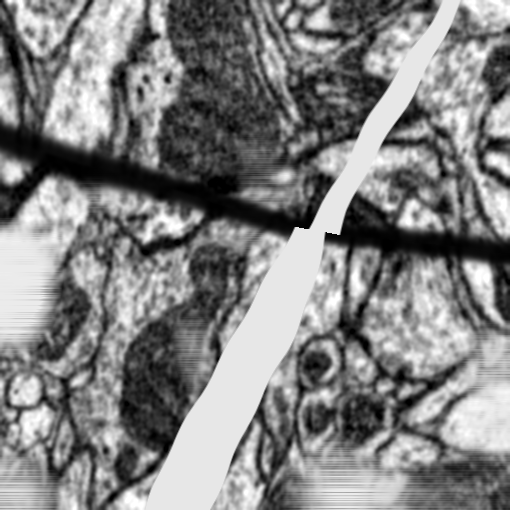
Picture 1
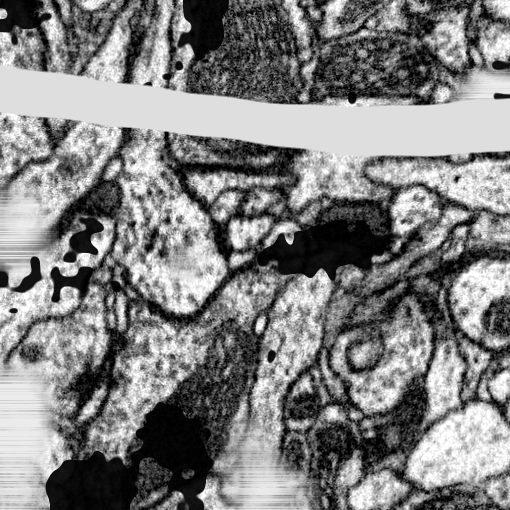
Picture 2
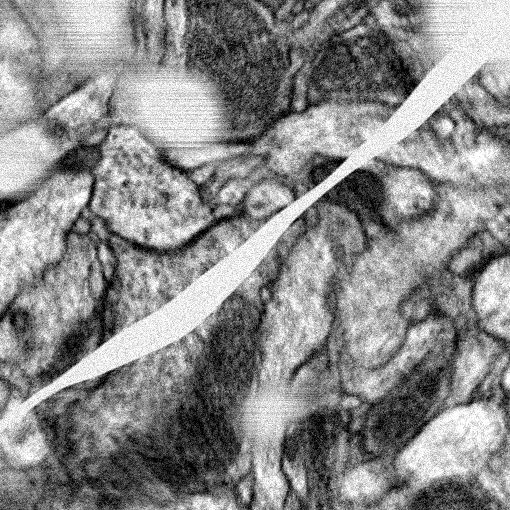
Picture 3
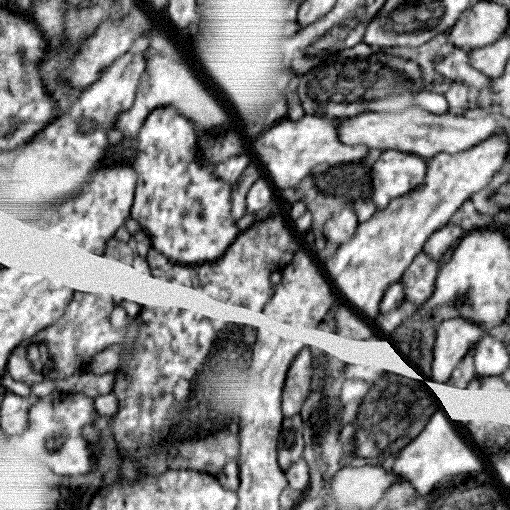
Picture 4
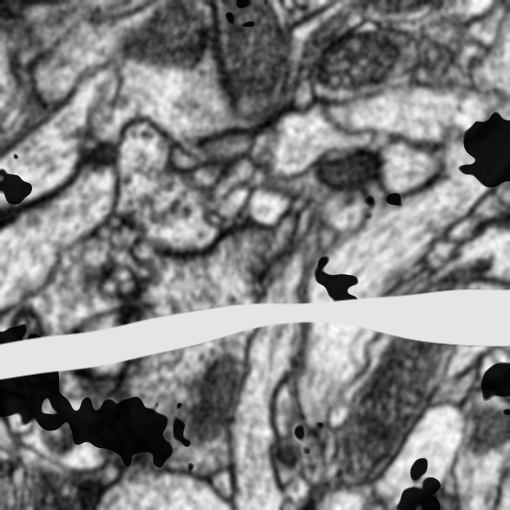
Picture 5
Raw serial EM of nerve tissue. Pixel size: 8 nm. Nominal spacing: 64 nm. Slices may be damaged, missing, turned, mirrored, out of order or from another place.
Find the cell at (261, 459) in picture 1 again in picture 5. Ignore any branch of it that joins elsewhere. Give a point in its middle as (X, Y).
(221, 483)

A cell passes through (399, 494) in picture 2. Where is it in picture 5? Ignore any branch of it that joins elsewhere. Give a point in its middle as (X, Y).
(337, 507)

